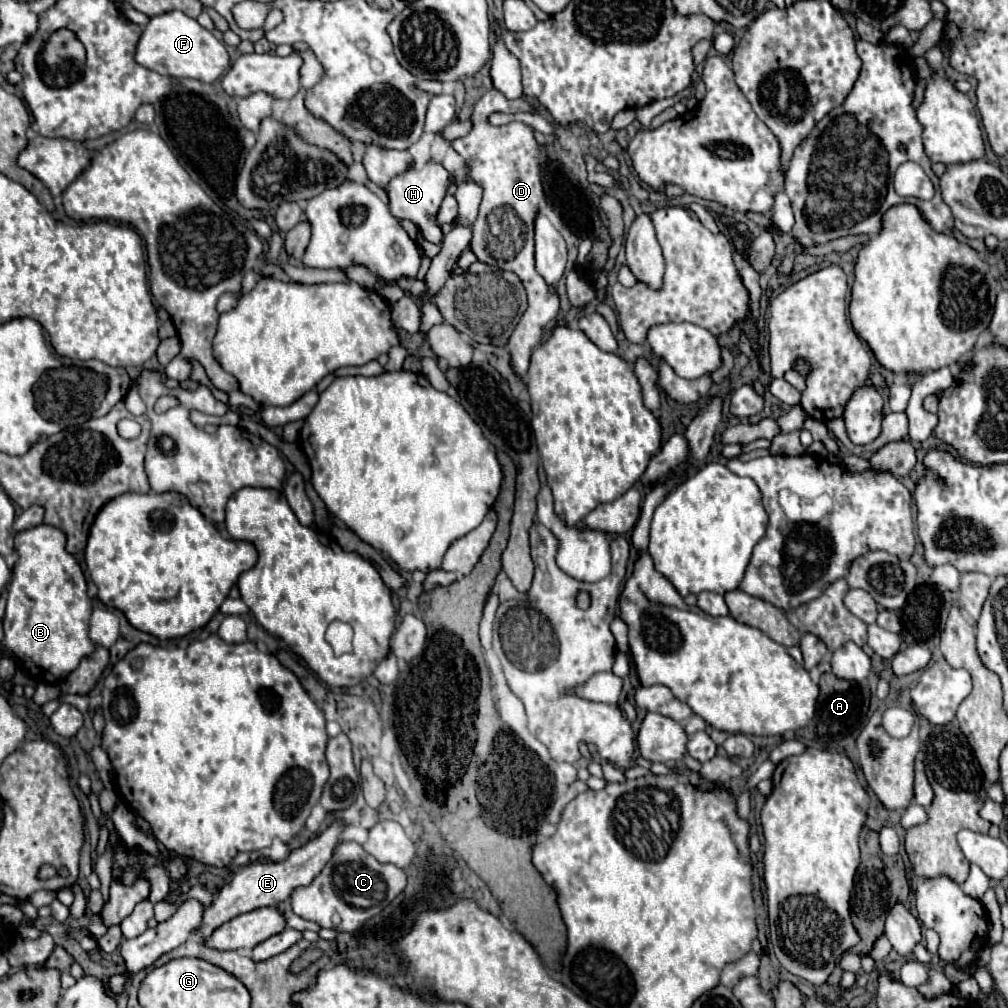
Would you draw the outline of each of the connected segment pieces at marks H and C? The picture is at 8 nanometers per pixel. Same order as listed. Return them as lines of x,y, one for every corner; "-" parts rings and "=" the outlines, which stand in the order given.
428,162
420,172
416,168
410,168
408,172
390,180
390,184
388,184
386,192
390,198
390,212
396,218
414,222
428,242
440,244
442,242
442,228
436,222
436,214
440,210
440,196
446,194
446,184
448,184
448,172
444,170
442,164
=
342,842
334,848
324,870
308,884
292,894
292,910
304,918
334,928
338,932
354,932
368,918
382,912
406,886
406,874
394,864
380,864
356,842

